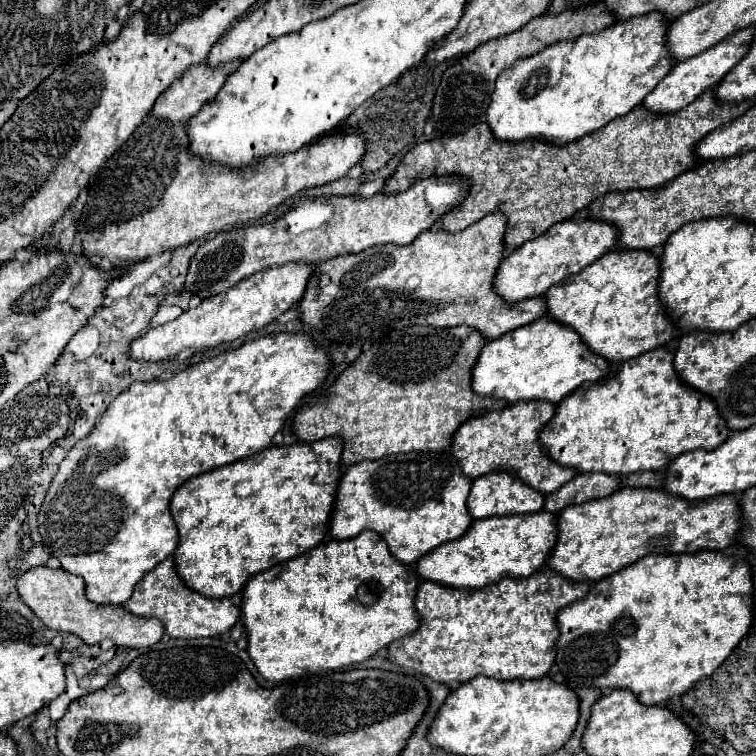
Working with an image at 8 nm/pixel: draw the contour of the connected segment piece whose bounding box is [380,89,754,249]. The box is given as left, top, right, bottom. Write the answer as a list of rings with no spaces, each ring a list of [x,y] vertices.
[[[704,91],[694,103],[688,107],[668,113],[668,115],[654,115],[648,113],[642,105],[632,109],[630,113],[612,119],[602,129],[594,131],[592,135],[586,135],[578,141],[572,141],[568,145],[550,145],[544,141],[522,141],[518,145],[502,145],[502,141],[494,141],[490,137],[490,127],[486,123],[476,123],[466,133],[454,135],[454,137],[438,137],[426,143],[420,143],[412,147],[394,171],[390,179],[386,179],[382,187],[382,195],[392,195],[398,191],[406,191],[412,183],[426,179],[426,177],[446,177],[446,175],[458,175],[460,179],[468,181],[468,193],[464,201],[456,207],[452,207],[448,213],[440,217],[440,225],[448,233],[458,233],[466,229],[468,225],[476,223],[478,219],[502,211],[508,219],[506,233],[504,233],[504,245],[508,249],[518,249],[522,243],[542,235],[552,225],[570,219],[576,211],[588,207],[598,195],[610,193],[610,191],[630,191],[630,189],[654,189],[658,185],[664,185],[666,181],[678,177],[678,173],[684,173],[686,169],[696,167],[694,157],[694,145],[716,127],[740,117],[748,107],[754,103],[740,103],[740,105],[720,105],[714,101],[714,91]]]

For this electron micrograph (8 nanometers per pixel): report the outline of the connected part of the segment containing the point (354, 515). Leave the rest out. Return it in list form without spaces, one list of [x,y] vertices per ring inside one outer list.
[[[448,451],[398,453],[376,461],[360,461],[342,473],[328,535],[350,539],[364,529],[376,531],[400,563],[412,565],[426,551],[458,539],[470,527],[472,519],[466,511],[470,483]]]

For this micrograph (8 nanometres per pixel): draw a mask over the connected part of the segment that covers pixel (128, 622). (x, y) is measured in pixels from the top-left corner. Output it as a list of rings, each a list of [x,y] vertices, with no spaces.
[[[34,567],[26,571],[22,577],[18,577],[16,583],[20,599],[32,609],[32,613],[44,623],[44,627],[54,631],[64,631],[80,637],[86,645],[96,645],[102,639],[112,639],[118,647],[150,647],[156,641],[160,641],[164,629],[160,621],[154,619],[142,619],[134,617],[132,613],[126,613],[120,605],[94,605],[92,601],[86,601],[84,597],[84,585],[82,579],[66,573],[64,569],[50,569],[50,567]]]

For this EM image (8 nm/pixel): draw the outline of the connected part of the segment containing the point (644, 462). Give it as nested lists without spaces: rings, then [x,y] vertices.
[[[666,347],[652,349],[650,353],[642,353],[626,363],[622,363],[616,375],[608,379],[600,379],[586,387],[576,389],[568,397],[564,397],[556,405],[554,417],[540,431],[538,441],[544,453],[558,465],[576,469],[578,473],[598,471],[610,475],[630,475],[638,471],[660,471],[674,457],[694,451],[694,449],[714,449],[722,441],[726,441],[726,425],[718,417],[714,409],[714,401],[706,401],[706,397],[698,397],[698,393],[690,393],[690,389],[682,389],[678,385],[678,377],[674,377],[674,355]]]

